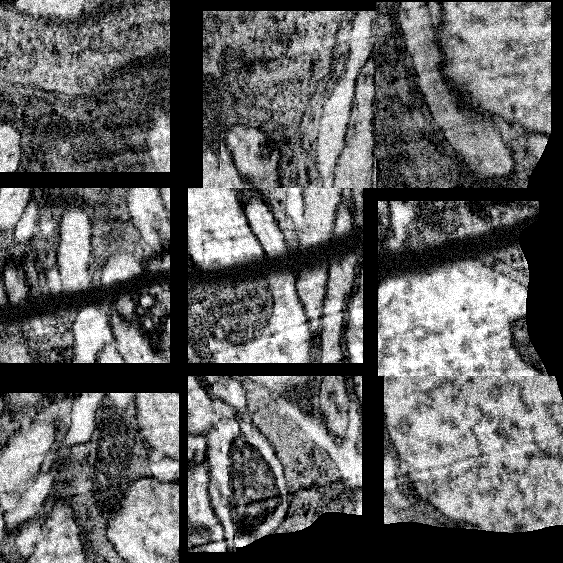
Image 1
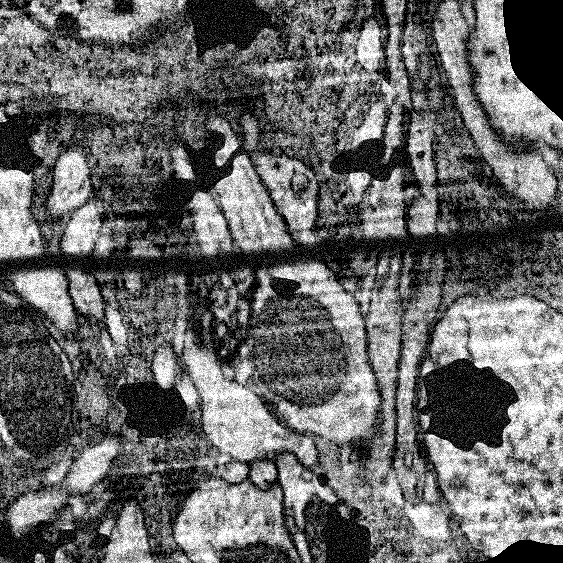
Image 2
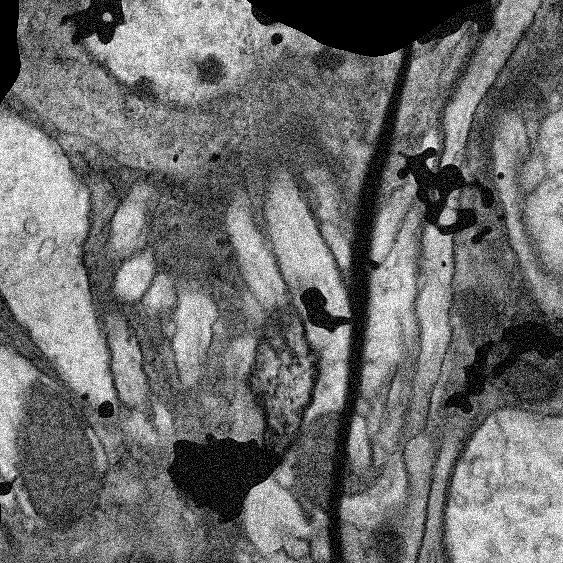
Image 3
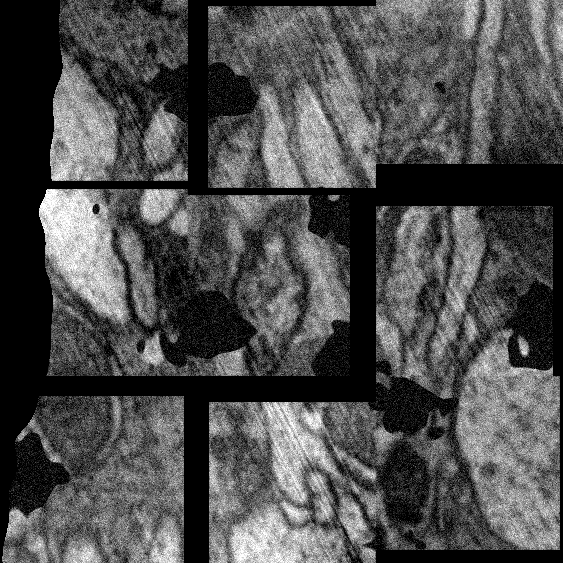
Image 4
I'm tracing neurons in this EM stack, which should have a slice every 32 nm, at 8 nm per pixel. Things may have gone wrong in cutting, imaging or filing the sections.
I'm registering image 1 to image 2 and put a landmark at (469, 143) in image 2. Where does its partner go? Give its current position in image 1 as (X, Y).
(430, 128)

